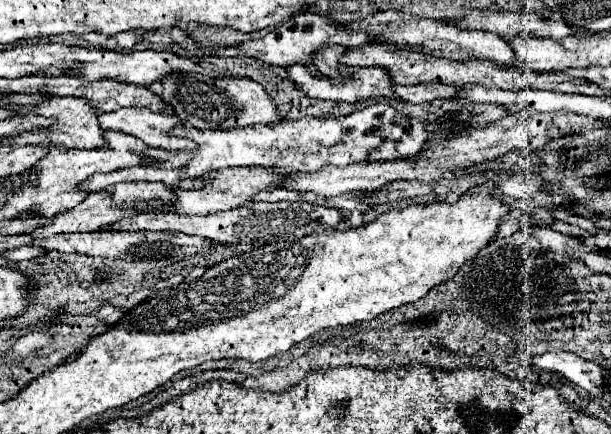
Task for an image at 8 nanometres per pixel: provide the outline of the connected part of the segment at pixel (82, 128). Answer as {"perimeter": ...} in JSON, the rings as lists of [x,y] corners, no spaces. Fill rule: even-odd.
{"perimeter":[[[72,96],[66,98],[50,98],[42,106],[24,106],[16,108],[18,114],[40,114],[40,116],[54,116],[56,124],[54,130],[64,132],[72,138],[72,142],[66,142],[68,148],[102,148],[108,146],[108,140],[104,138],[104,130],[100,128],[96,108],[88,104],[88,100],[76,100]]]}

